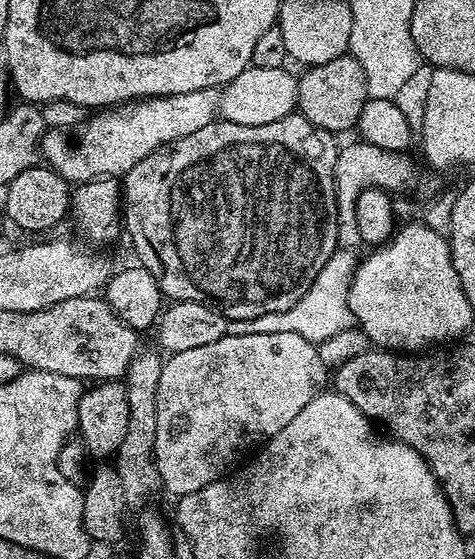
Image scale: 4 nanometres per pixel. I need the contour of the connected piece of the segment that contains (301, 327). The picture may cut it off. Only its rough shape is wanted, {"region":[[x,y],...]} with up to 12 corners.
{"region":[[340,248],[285,312],[244,334],[297,332],[320,344],[353,326],[347,303],[360,255]]}

